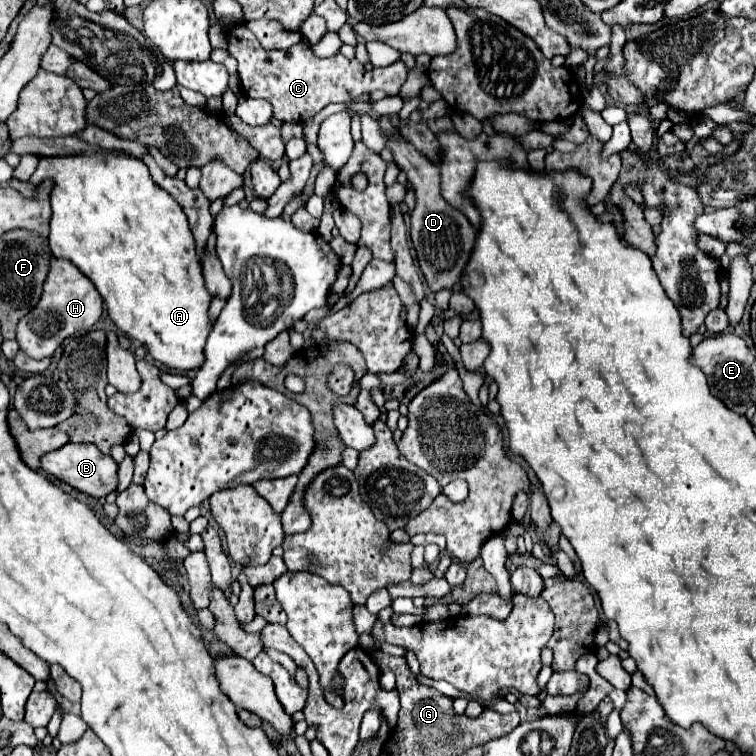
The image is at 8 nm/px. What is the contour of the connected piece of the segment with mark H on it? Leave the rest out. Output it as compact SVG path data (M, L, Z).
M51 255L51 269L43 283L43 295L39 303L17 325L17 341L21 345L21 351L29 353L29 357L33 359L51 357L59 343L63 343L67 337L91 331L101 313L103 297L97 293L95 285L85 275L81 275L71 261Z

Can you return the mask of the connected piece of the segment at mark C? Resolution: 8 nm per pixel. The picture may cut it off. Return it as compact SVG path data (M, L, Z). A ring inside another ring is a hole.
M243 23L227 31L227 41L227 51L239 63L243 91L253 99L269 101L273 107L273 117L283 123L305 123L329 103L347 103L361 93L371 93L377 89L383 89L389 95L397 95L407 79L407 67L403 65L403 61L397 61L389 67L365 71L357 59L347 59L341 53L335 53L327 59L317 57L311 49L311 43L307 41L301 41L287 51L267 51Z

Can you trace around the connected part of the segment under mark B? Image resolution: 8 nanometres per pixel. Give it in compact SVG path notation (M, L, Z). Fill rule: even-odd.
M67 443L61 449L47 453L47 457L41 457L41 469L95 499L107 497L109 493L117 491L117 463L111 455L103 455L95 445Z

